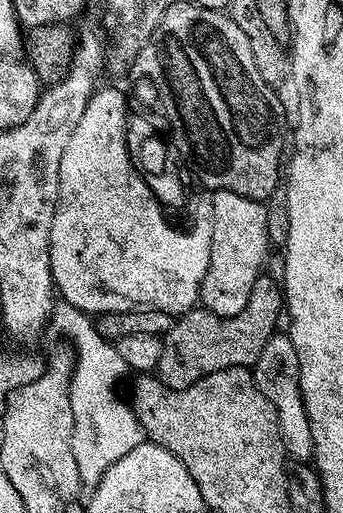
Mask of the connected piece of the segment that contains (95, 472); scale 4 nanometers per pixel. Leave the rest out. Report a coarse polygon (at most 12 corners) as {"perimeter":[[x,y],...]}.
{"perimeter":[[58,301],[52,329],[73,338],[73,451],[82,487],[143,440],[117,395],[126,369],[79,308]]}

